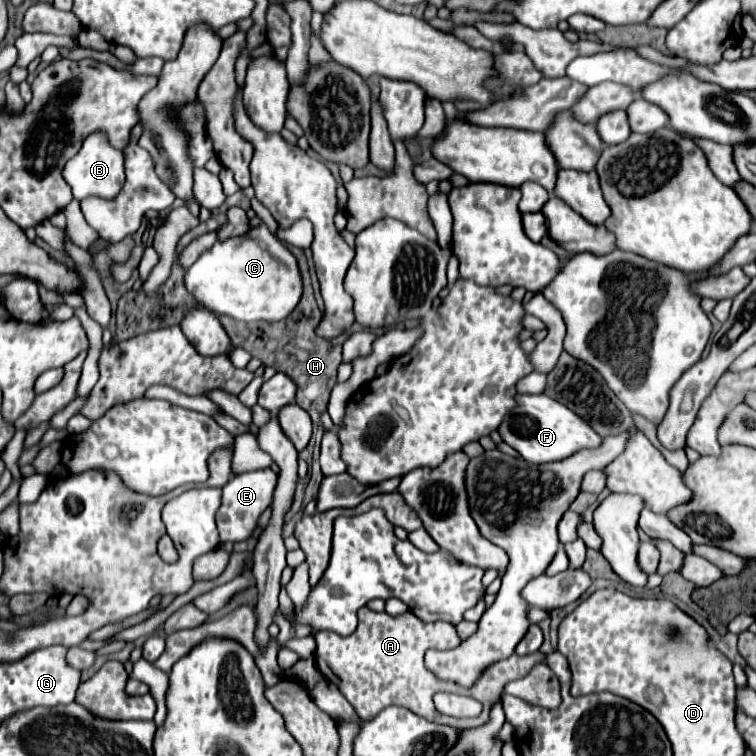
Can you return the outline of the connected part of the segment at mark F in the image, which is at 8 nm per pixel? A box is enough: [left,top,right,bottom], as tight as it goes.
[498,394,602,464]

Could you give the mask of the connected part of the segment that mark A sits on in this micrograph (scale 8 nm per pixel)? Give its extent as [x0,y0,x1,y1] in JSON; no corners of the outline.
[314,606,544,728]

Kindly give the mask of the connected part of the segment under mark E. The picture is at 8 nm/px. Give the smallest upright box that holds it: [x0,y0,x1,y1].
[216,468,278,542]

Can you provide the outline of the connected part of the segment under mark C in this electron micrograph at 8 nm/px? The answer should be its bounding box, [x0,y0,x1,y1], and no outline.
[184,222,302,322]

